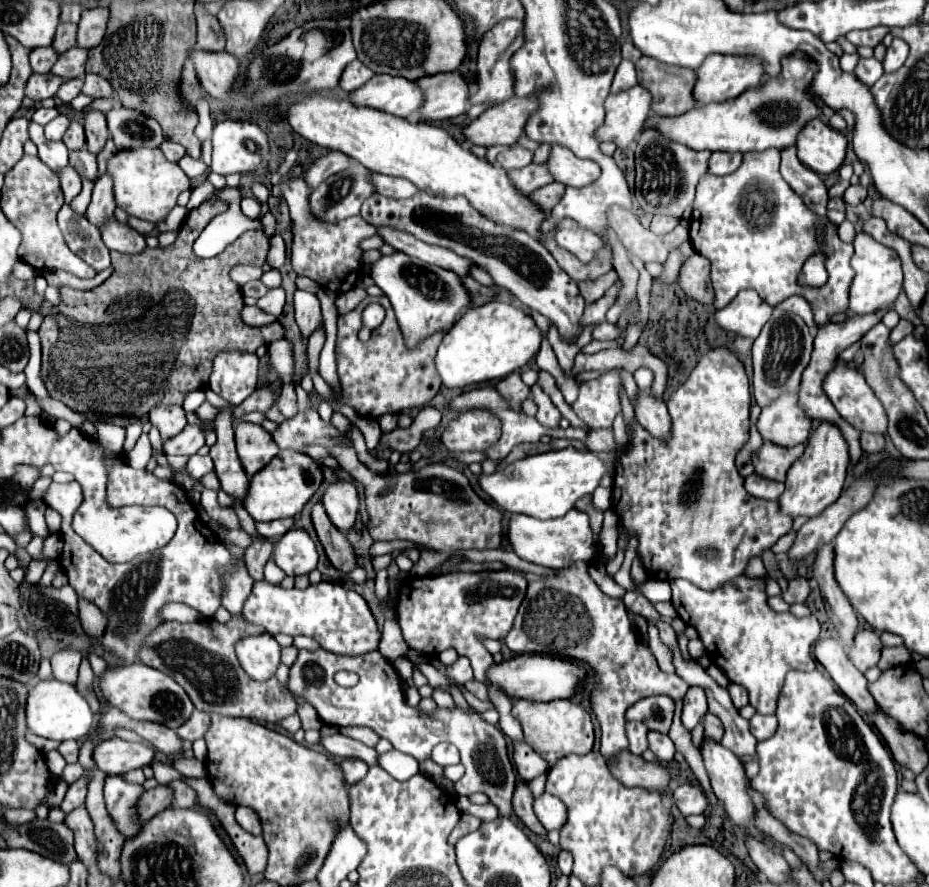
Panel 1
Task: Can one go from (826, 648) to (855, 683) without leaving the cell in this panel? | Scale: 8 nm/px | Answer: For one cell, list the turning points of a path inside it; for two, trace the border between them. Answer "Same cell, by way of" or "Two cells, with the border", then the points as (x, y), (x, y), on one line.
Same cell, by way of (839, 670)

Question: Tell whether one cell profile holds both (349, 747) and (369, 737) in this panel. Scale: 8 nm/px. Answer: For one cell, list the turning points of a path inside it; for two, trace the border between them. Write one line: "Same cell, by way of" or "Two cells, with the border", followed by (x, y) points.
Two cells, with the border (340, 732), (343, 735), (346, 735), (347, 737), (356, 739), (357, 741), (361, 741), (361, 743), (368, 745), (369, 747), (375, 748)

